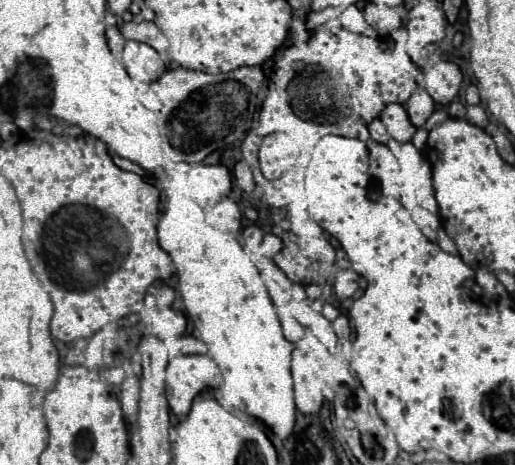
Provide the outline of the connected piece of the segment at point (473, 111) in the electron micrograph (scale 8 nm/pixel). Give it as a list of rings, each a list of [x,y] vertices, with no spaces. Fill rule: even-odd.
[[[468,105],[466,107],[466,119],[470,123],[478,125],[478,127],[486,127],[488,125],[488,113],[480,105]]]

